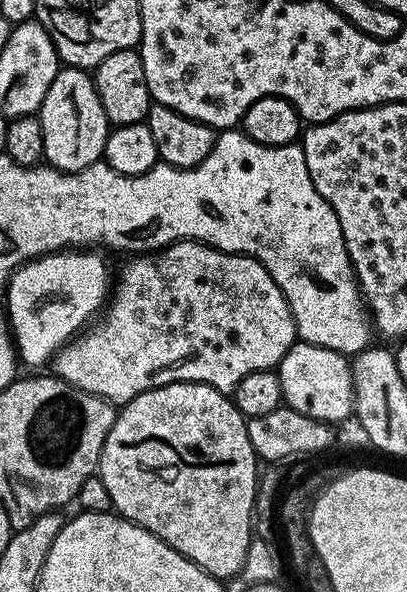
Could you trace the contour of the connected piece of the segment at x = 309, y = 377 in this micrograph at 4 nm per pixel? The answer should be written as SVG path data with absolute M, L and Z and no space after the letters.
M301 340L282 357L276 371L282 402L289 409L300 412L321 422L337 424L354 414L354 381L350 367L351 359L332 348L320 348Z

